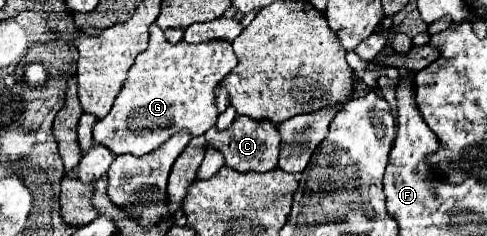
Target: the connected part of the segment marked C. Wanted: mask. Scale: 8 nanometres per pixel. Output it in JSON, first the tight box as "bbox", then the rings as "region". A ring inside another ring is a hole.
{"bbox":[205,115,281,173],"region":[[[241,115],[235,119],[235,123],[227,131],[217,131],[213,127],[211,131],[205,133],[205,137],[209,143],[207,147],[221,151],[225,157],[225,165],[239,171],[239,173],[249,173],[249,171],[267,173],[277,167],[281,137],[279,137],[277,127],[271,123],[255,123],[253,119],[247,119]]]}

